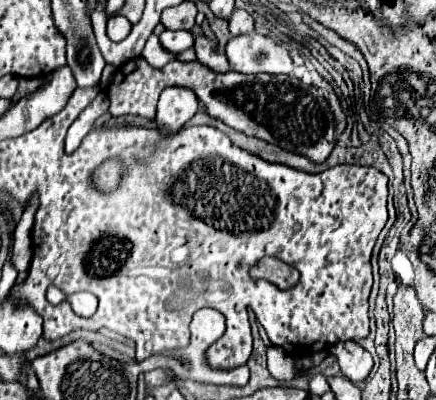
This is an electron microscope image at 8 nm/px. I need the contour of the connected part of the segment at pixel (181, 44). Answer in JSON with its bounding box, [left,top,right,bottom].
[159,30,193,54]

